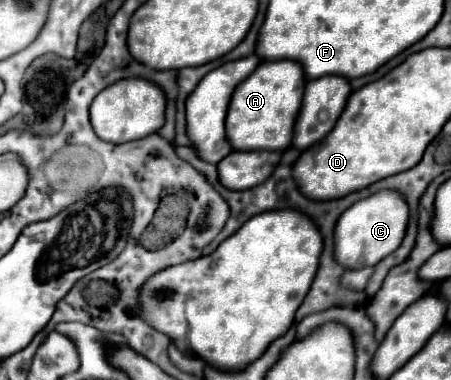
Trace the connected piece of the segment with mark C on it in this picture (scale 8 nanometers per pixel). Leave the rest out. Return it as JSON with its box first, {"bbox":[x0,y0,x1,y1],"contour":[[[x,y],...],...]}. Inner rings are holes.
{"bbox":[335,191,409,269],"contour":[[[377,191],[365,199],[359,199],[337,221],[335,259],[347,269],[377,265],[383,257],[387,257],[401,245],[407,231],[407,223],[409,223],[409,205],[405,203],[405,199],[401,199],[401,195],[397,195],[397,191]]]}

